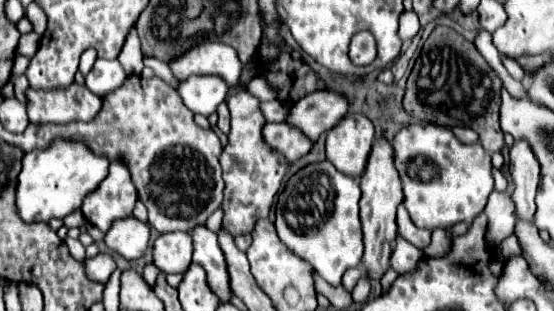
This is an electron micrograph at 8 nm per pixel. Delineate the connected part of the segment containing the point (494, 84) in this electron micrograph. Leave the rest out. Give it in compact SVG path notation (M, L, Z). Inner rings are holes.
M438 26L424 42L422 52L410 72L410 78L406 82L404 108L410 116L434 124L456 126L458 118L464 126L474 128L486 152L494 154L504 148L504 132L498 122L500 90L502 82L498 74L488 66L476 46L464 40L452 28ZM440 98L446 98L446 104Z

